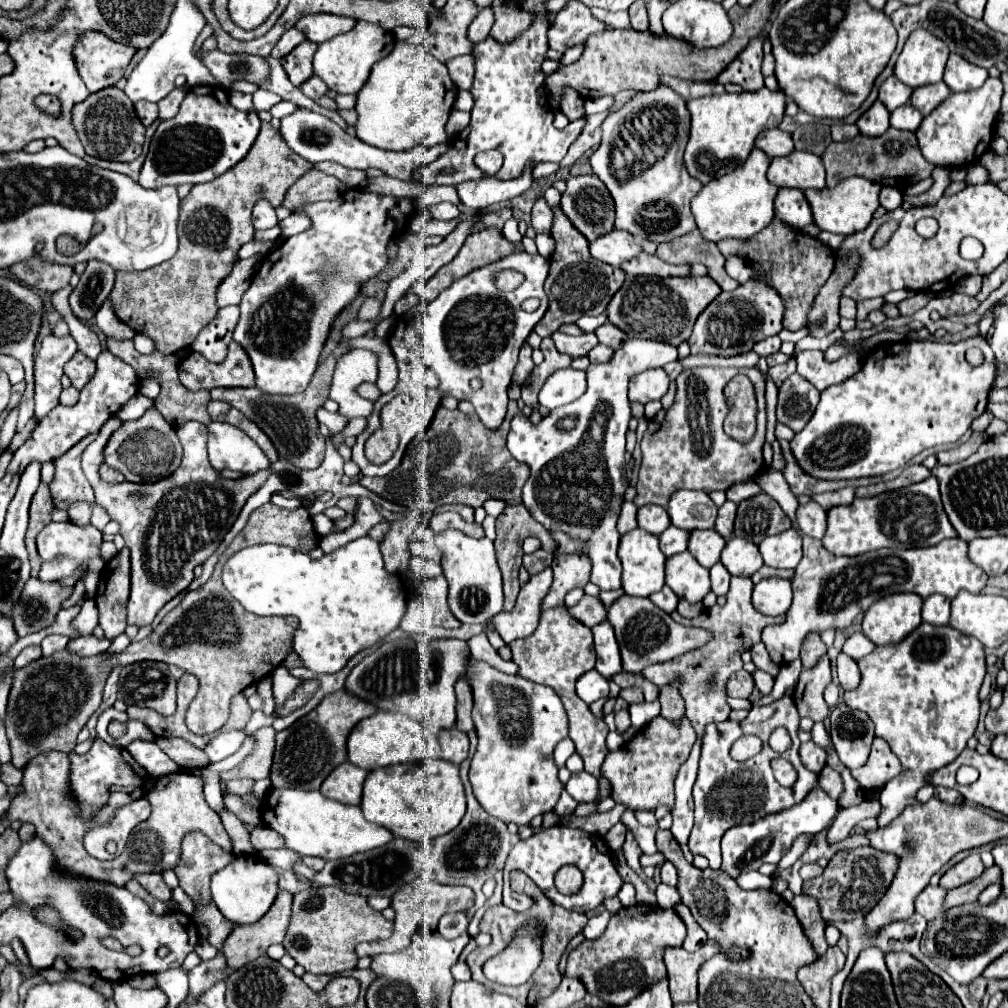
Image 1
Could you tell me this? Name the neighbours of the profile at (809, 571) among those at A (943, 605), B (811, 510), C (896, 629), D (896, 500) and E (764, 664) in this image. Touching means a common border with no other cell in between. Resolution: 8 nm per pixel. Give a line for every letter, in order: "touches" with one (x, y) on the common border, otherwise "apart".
A: touches (938, 593)
B: touches (813, 537)
C: touches (891, 594)
D: touches (882, 547)
E: touches (769, 654)

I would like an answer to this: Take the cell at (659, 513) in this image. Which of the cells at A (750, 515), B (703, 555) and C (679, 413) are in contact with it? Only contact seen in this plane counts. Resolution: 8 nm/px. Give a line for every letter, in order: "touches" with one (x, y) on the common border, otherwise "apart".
A: apart
B: apart
C: touches (653, 503)

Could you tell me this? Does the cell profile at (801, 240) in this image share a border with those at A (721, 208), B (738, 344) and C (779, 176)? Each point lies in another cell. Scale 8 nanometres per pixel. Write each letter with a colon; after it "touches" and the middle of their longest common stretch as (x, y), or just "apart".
A: touches (732, 237)
B: touches (777, 293)
C: apart

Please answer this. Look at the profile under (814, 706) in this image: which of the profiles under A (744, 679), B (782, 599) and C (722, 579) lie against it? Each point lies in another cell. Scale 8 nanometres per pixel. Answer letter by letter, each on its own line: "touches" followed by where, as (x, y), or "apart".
A: apart
B: apart
C: apart

